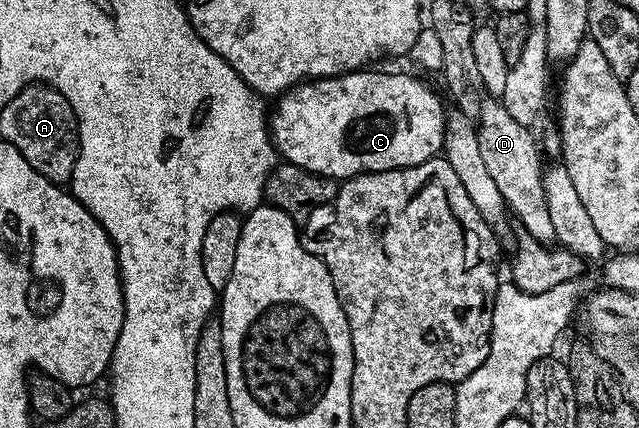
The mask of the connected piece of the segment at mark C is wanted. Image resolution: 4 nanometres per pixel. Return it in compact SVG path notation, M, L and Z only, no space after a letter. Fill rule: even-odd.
M376 68L352 70L337 78L317 78L293 86L275 99L276 111L270 114L270 133L276 154L284 162L294 164L323 178L347 180L357 174L373 174L379 170L397 170L417 166L437 157L444 148L446 109L440 98L424 82L408 74L383 74Z

